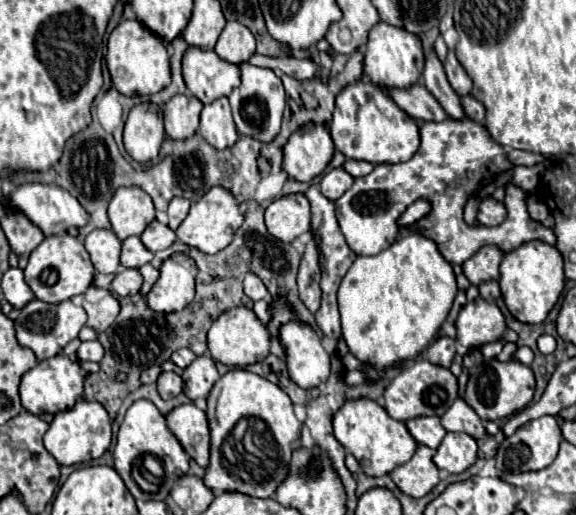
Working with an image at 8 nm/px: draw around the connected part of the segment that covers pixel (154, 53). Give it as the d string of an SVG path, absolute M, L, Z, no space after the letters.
M123 20L107 40L105 56L113 86L125 96L149 96L163 90L171 82L169 54L165 42L137 20Z

